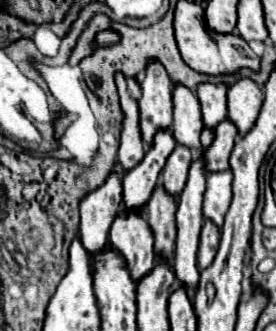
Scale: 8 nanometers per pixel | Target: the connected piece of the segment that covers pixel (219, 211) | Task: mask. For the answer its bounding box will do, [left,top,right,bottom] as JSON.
[204,169,232,227]

